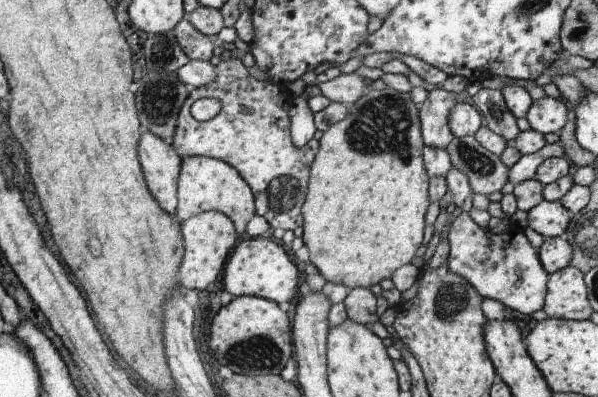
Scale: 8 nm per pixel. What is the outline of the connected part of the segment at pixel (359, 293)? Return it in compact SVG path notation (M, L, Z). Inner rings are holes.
M355 287L350 289L344 300L348 318L362 324L379 322L380 315L377 314L378 297L373 295L371 289Z

